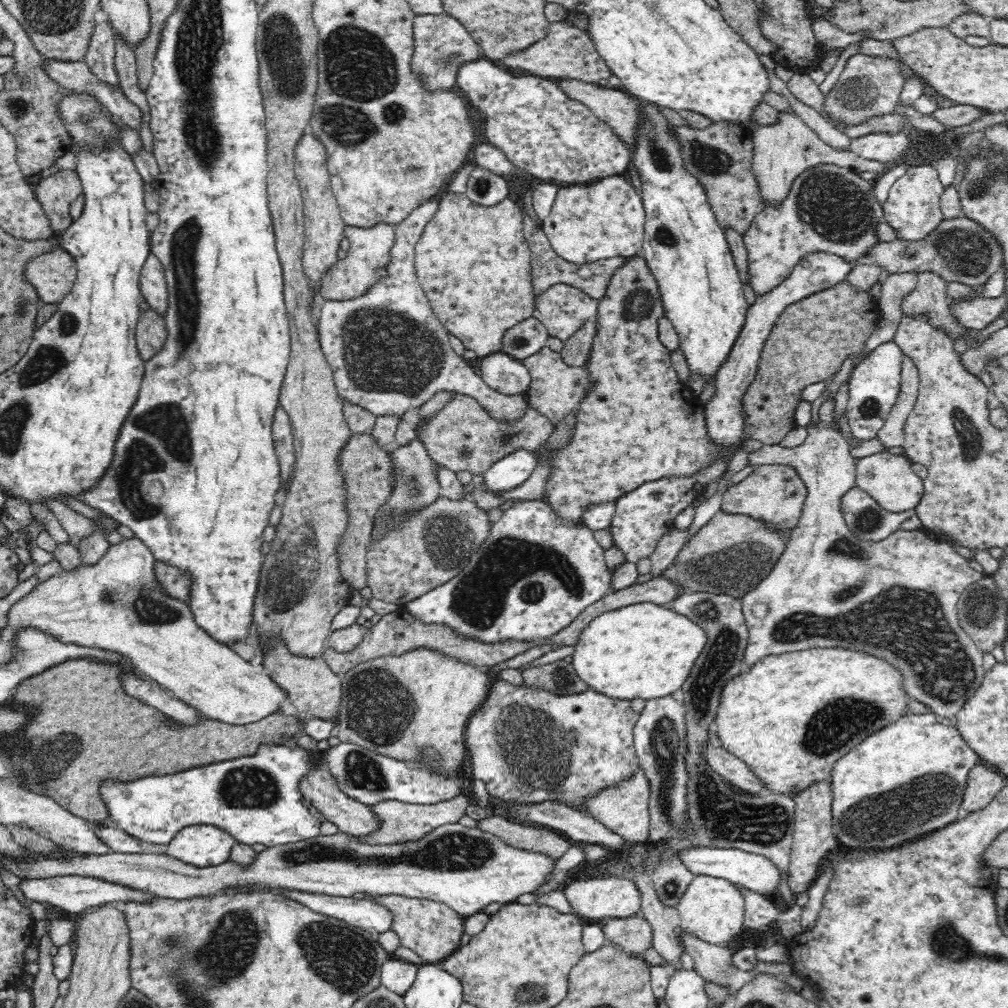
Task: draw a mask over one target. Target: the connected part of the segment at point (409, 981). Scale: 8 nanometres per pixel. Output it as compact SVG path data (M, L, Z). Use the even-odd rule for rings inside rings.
M392 957L383 964L382 985L396 994L403 995L416 981L419 968L419 965Z

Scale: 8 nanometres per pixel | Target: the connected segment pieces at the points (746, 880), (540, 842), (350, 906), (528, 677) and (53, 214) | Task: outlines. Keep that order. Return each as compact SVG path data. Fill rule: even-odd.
M688 845L675 852L675 858L680 861L695 876L712 876L724 878L731 883L758 891L762 895L774 894L779 887L779 872L776 867L763 856L750 854L740 849L710 848Z
M496 815L477 820L477 828L497 836L506 846L543 854L553 862L564 856L572 844L571 840L549 828L510 821Z
M291 890L277 892L304 904L318 914L348 922L351 926L362 929L374 937L390 931L395 922L395 912L372 899L308 894L291 892Z
M564 659L528 668L521 675L527 687L543 690L556 696L582 694L589 687L588 683L578 676L574 665L564 661Z
M58 169L44 177L35 186L36 199L42 203L56 237L72 226L73 218L68 213L71 202L82 193L77 172L70 169Z

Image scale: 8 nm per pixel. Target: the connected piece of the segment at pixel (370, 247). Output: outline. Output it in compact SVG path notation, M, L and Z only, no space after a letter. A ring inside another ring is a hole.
M376 224L372 228L348 225L344 229L344 237L350 240L347 257L339 259L337 264L332 266L332 270L328 270L328 274L324 276L324 282L320 286L319 293L321 300L350 300L364 294L366 289L380 278L374 272L378 268L382 268L389 259L390 247L394 242L394 228L390 224Z

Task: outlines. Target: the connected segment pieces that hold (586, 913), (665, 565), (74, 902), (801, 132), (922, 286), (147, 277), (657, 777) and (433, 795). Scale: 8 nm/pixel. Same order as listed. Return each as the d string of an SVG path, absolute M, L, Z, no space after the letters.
M588 878L569 879L562 890L572 910L579 917L603 921L610 918L631 918L642 912L642 895L632 879L628 878Z
M672 528L666 536L662 536L662 540L658 542L654 554L650 556L652 577L662 575L662 573L672 565L678 554L685 545L684 542L688 536L688 531L679 531Z
M56 876L46 879L20 879L18 888L22 896L28 902L39 902L42 905L50 905L64 914L79 915L91 907L100 907L104 903L112 901L120 905L126 901L147 901L156 897L153 893L142 890L132 890L125 886L104 882L99 878L88 878L86 876Z
M780 112L780 122L772 126L758 126L751 131L753 142L753 175L758 183L763 208L770 206L780 208L786 196L790 194L790 188L794 180L808 168L818 165L836 165L848 167L852 171L877 172L884 174L894 164L882 164L875 160L868 160L858 156L850 150L836 149L814 132L814 129L806 125L804 121L794 114Z
M933 272L917 273L917 285L915 289L902 297L899 306L901 313L908 318L923 318L923 320L927 320L927 323L932 328L940 332L945 332L953 343L956 342L956 340L965 340L967 350L980 348L983 342L982 339L980 339L980 335L978 335L978 331L972 331L971 328L962 325L962 323L958 321L958 317L952 315L949 301L946 298L947 288L948 283L942 280L937 274Z
M150 254L142 267L139 276L139 289L141 296L149 304L149 308L164 317L167 314L167 280L163 264Z
M672 695L646 701L633 730L633 743L637 759L649 782L649 811L651 845L682 838L682 832L694 836L698 827L692 827L688 807L688 731L686 708L678 704Z
M344 741L330 747L324 754L324 765L328 772L340 783L348 795L362 803L374 806L380 801L399 800L400 802L427 805L455 797L460 791L471 796L470 784L460 779L446 779L429 769L415 768L389 756L382 756L373 750Z

